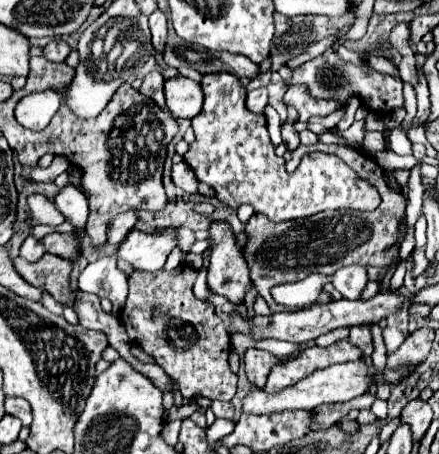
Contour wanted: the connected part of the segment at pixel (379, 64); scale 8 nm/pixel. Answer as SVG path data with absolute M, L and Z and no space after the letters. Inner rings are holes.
M367 57L365 63L371 65L373 69L377 69L377 71L385 71L385 73L389 73L389 75L393 75L393 77L399 77L397 67L395 67L389 59L383 59L383 57Z

